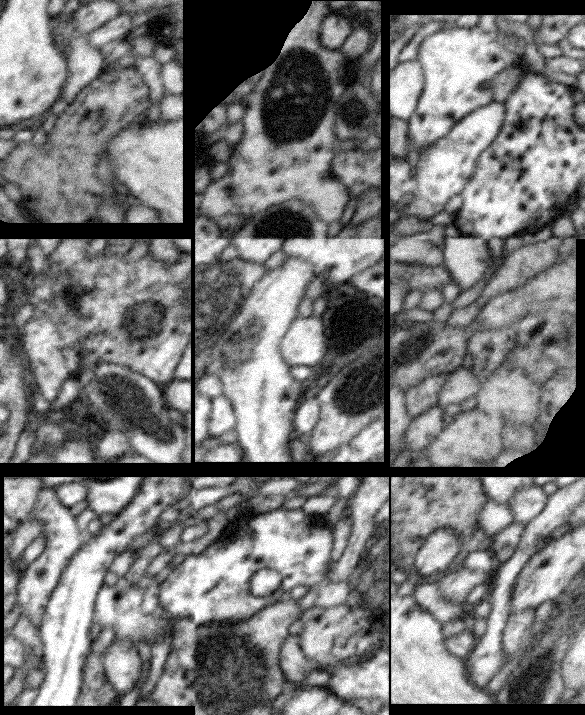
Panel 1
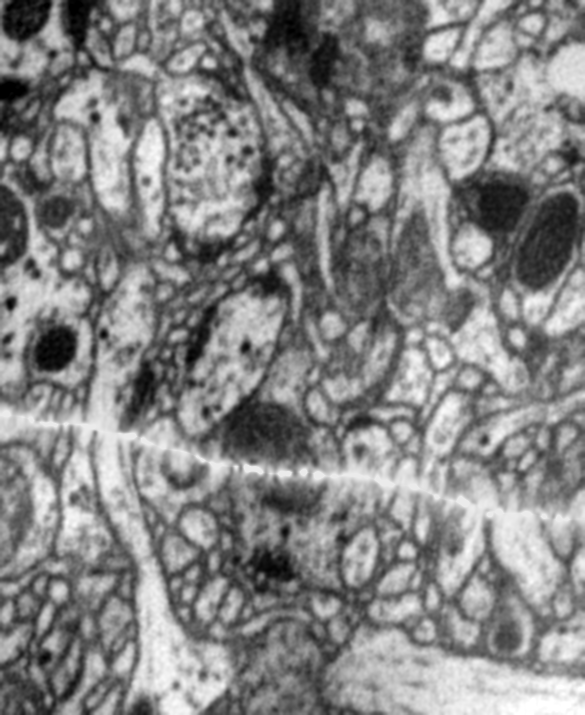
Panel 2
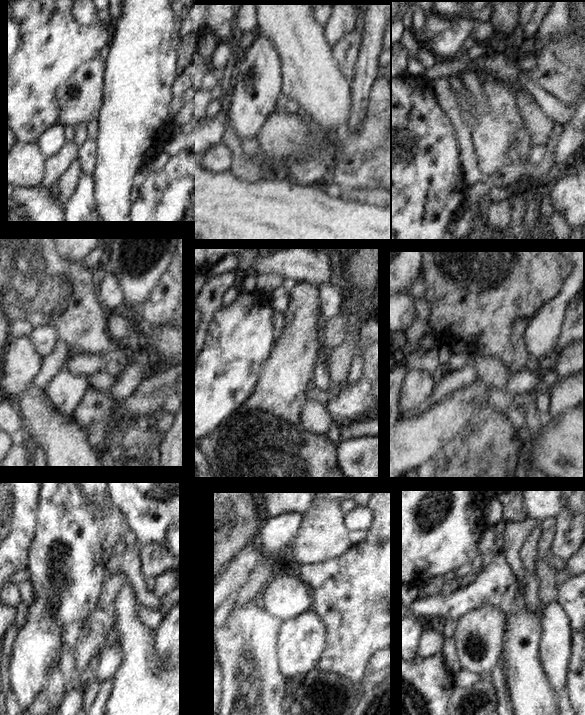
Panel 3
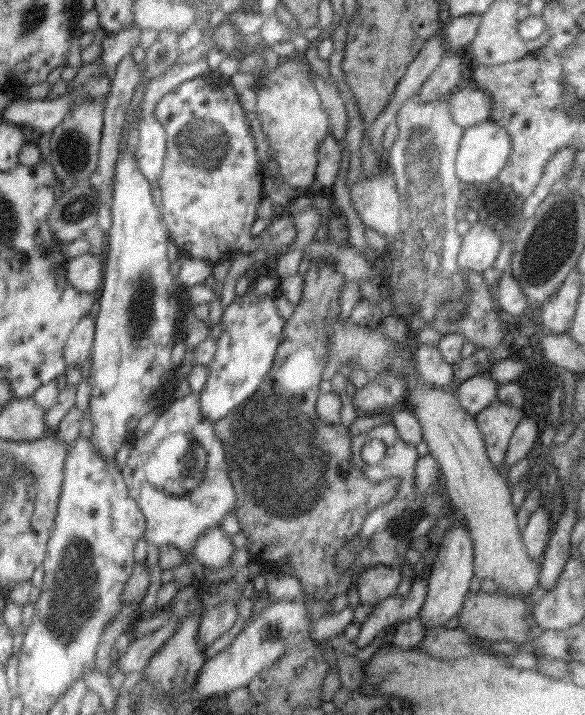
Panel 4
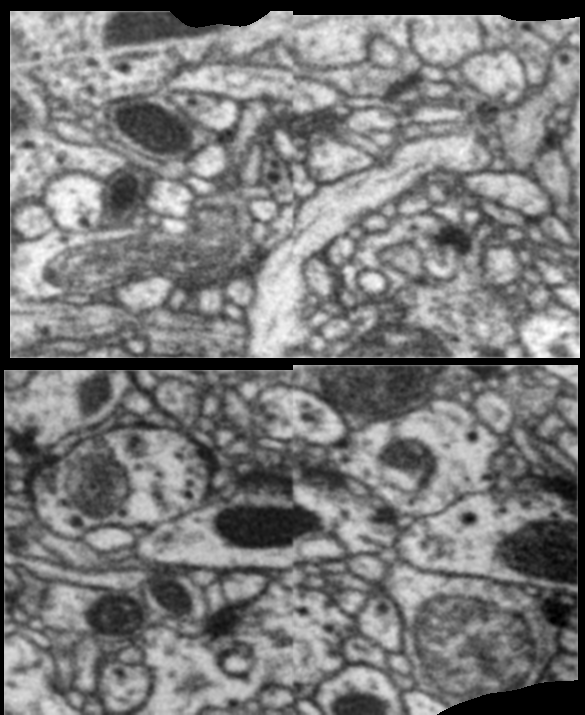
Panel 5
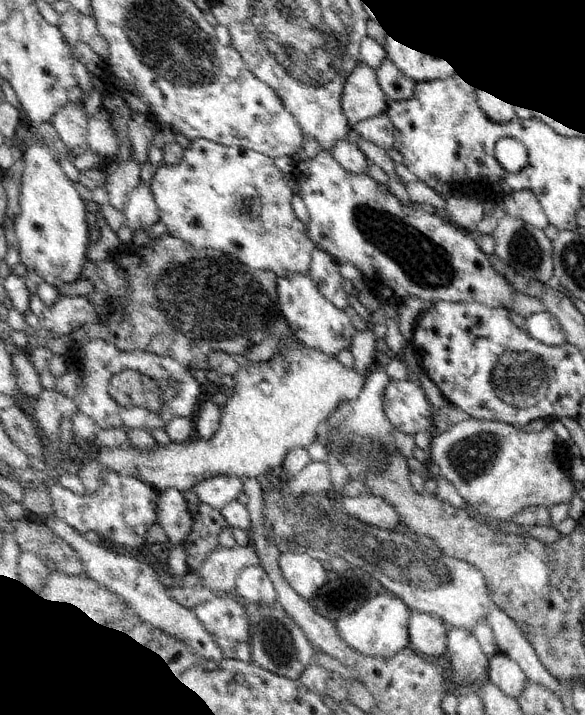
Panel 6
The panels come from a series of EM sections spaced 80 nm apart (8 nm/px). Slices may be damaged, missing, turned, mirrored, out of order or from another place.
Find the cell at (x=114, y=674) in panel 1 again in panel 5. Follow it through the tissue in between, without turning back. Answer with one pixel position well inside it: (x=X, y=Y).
(x=495, y=409)

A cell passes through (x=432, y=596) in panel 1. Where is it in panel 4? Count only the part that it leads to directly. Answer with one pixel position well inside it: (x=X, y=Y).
(x=398, y=609)

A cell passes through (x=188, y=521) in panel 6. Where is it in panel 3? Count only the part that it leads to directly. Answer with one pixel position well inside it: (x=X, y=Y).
(x=66, y=389)

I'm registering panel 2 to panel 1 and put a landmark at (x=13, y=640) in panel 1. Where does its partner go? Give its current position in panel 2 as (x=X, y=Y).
(x=84, y=551)

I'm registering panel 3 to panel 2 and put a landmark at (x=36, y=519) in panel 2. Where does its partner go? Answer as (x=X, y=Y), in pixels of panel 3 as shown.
(x=13, y=524)

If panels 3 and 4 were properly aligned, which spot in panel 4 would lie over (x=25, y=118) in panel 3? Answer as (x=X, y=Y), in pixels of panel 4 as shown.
(x=18, y=374)

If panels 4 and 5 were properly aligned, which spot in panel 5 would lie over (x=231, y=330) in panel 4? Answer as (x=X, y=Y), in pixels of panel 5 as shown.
(x=277, y=434)

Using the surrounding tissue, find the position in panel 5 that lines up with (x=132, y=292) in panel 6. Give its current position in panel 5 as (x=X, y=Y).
(x=456, y=333)

